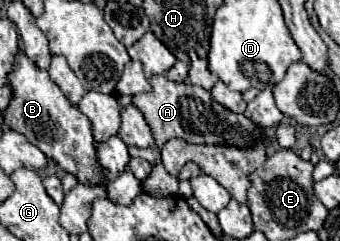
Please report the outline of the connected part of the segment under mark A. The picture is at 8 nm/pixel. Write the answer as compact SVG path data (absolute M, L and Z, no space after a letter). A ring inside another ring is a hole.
M151 76L149 84L153 86L151 92L135 94L133 106L141 110L145 116L153 138L155 148L163 148L169 138L183 138L195 144L231 144L231 146L249 146L259 136L259 126L253 124L243 114L235 114L215 102L215 112L211 112L211 94L199 86L185 84L185 82L171 82L165 76ZM201 114L201 116L199 116ZM231 128L231 130L229 130Z

